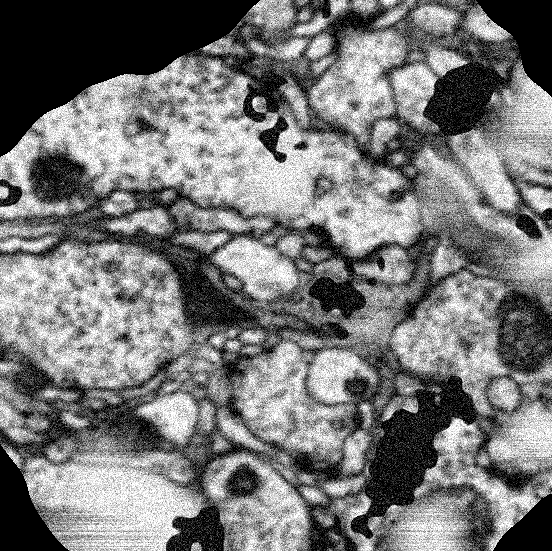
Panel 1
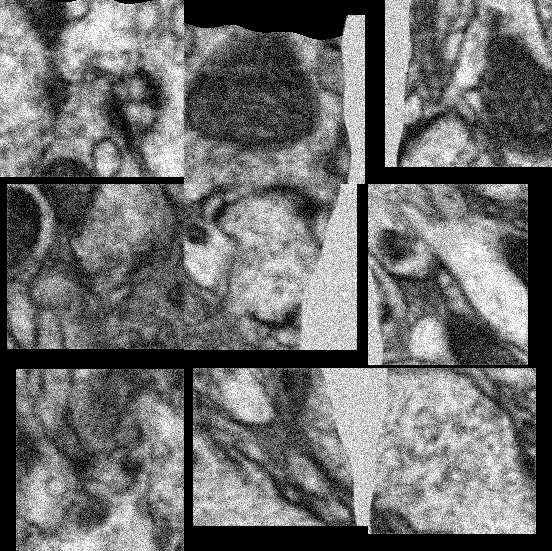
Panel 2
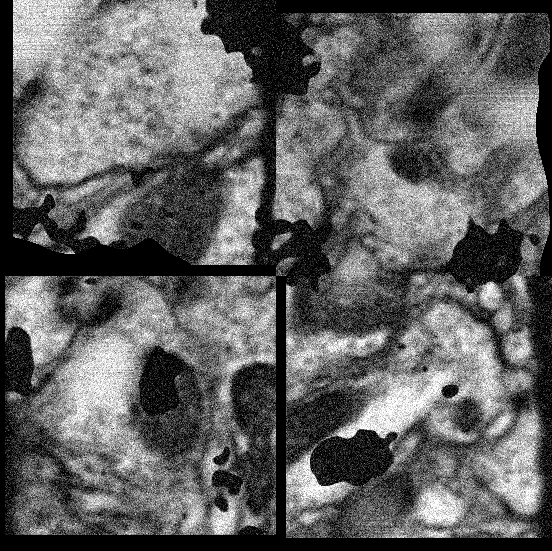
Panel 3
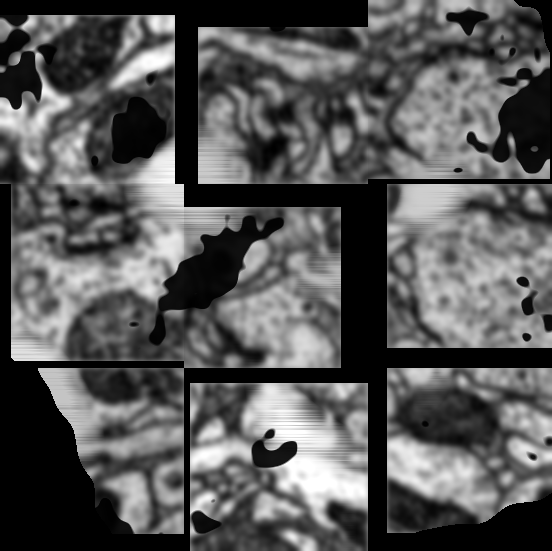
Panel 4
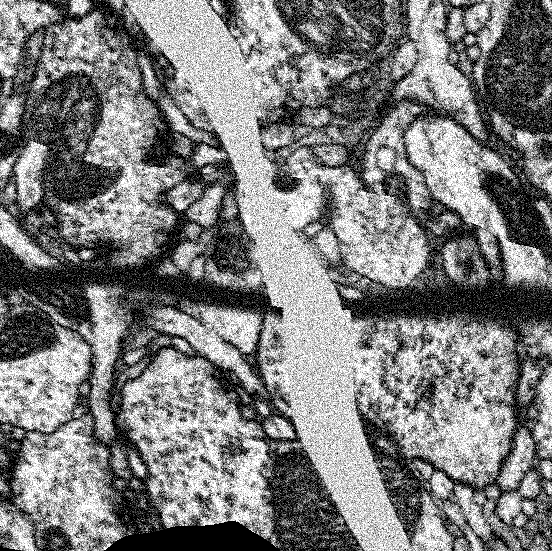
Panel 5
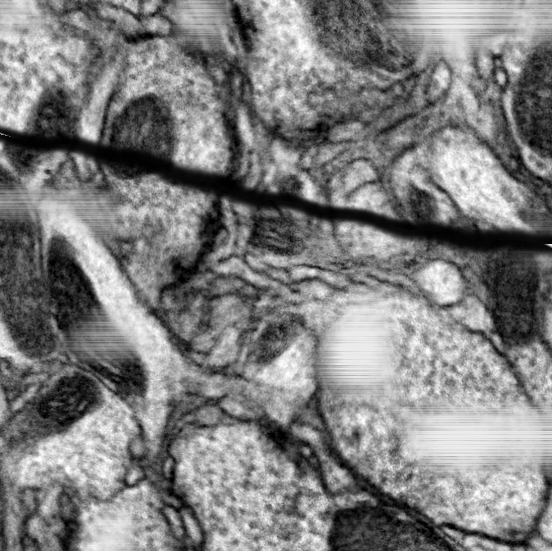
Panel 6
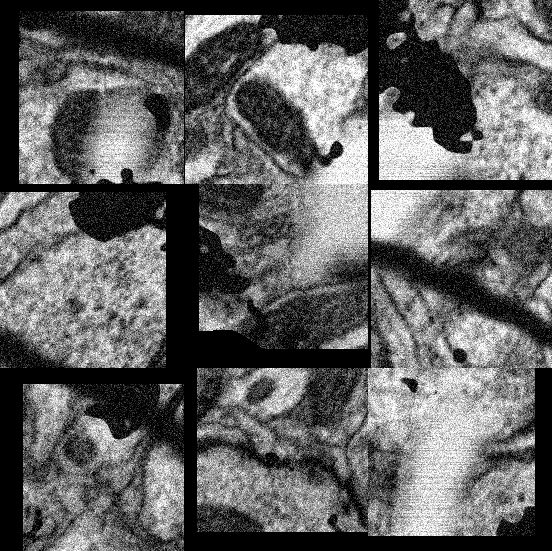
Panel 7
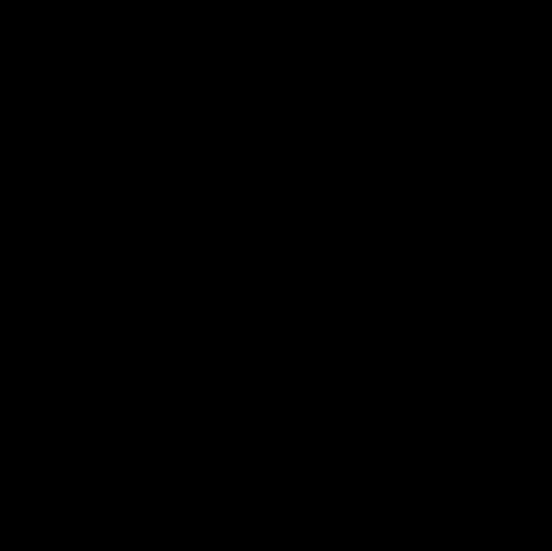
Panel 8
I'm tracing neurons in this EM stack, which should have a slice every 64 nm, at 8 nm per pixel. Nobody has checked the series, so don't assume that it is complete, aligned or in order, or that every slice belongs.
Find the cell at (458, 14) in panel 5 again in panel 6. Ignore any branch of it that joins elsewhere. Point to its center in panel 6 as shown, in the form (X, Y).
(486, 64)

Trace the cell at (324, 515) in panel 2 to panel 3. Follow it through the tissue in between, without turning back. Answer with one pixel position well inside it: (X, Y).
(224, 153)

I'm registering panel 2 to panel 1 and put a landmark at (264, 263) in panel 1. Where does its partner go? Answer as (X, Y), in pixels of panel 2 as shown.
(235, 385)

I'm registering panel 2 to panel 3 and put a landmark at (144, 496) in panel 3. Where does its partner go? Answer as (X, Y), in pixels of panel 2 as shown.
(106, 329)

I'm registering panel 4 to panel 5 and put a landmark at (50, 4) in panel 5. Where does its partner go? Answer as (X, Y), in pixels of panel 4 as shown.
(18, 156)

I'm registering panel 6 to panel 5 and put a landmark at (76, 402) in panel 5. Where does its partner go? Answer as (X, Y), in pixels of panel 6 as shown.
(130, 467)

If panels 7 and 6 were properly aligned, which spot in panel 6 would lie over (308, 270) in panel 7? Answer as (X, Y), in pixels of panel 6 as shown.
(56, 231)

